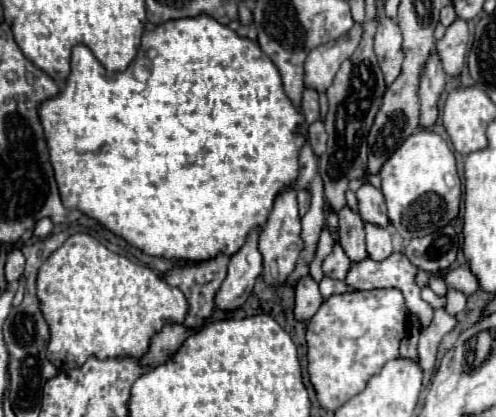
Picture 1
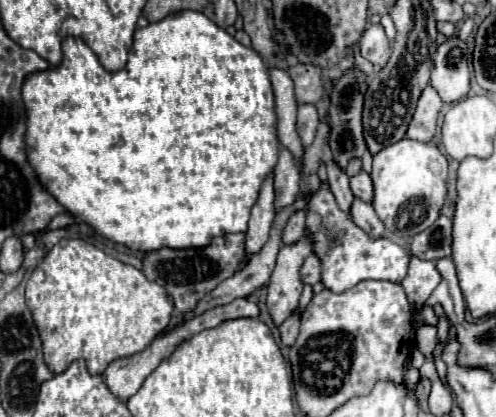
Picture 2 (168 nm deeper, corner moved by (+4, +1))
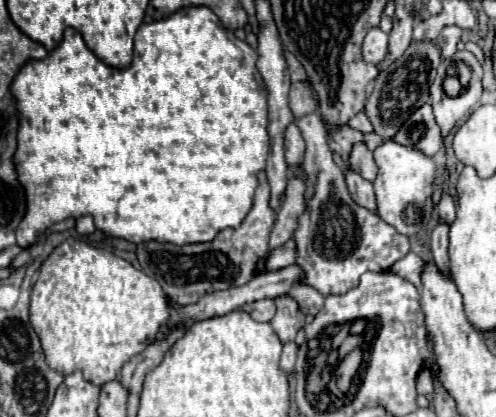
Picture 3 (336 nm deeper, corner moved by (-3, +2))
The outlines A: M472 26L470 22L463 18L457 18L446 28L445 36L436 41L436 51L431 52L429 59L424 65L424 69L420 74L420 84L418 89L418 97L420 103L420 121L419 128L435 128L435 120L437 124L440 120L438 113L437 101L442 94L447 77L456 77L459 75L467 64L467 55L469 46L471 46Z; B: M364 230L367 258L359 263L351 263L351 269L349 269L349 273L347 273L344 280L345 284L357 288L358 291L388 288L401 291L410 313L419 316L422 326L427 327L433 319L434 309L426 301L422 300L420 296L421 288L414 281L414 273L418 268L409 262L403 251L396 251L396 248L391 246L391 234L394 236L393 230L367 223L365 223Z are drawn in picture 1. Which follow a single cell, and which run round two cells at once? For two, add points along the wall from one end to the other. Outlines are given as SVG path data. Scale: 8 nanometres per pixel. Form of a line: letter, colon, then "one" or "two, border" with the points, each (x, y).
A: two, border (436, 50), (441, 60), (443, 71), (447, 76)
B: two, border (396, 251), (381, 261), (375, 261), (368, 254)

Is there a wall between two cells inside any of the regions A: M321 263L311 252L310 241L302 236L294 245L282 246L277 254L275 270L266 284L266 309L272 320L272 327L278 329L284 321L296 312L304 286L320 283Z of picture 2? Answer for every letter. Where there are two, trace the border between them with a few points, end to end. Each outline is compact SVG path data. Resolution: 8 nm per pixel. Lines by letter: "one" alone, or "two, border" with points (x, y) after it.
A: two, border (312, 254), (299, 267), (298, 273), (304, 285)

